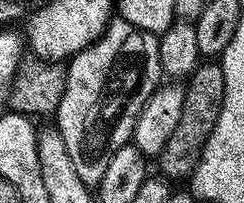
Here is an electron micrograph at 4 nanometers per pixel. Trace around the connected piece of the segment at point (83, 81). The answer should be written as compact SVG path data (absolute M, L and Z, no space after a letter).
M115 16L90 46L69 59L64 74L65 85L56 112L56 130L64 139L64 147L68 147L68 155L72 158L72 167L76 167L76 175L80 175L80 179L87 183L97 183L104 179L104 171L108 171L112 155L116 155L120 147L131 144L136 119L144 103L148 103L148 99L163 84L158 37L132 27L132 23L128 23L123 17Z

